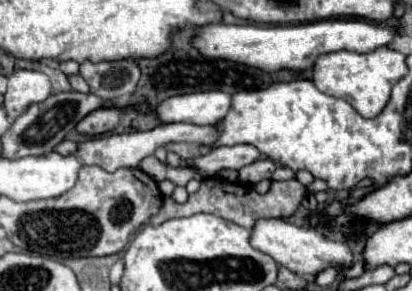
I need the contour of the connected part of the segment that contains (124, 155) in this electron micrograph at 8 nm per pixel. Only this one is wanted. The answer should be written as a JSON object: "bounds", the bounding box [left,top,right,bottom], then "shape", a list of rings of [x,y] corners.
{"bounds":[78,124,220,172],"shape":[[[162,124],[154,130],[146,130],[146,132],[132,132],[132,134],[110,134],[98,140],[90,140],[80,144],[80,152],[78,158],[84,164],[94,164],[94,166],[102,166],[108,172],[114,172],[118,168],[136,168],[144,158],[152,156],[154,150],[158,146],[164,146],[168,142],[194,142],[194,144],[214,144],[218,140],[220,130],[216,126],[196,126],[196,124]]]}

